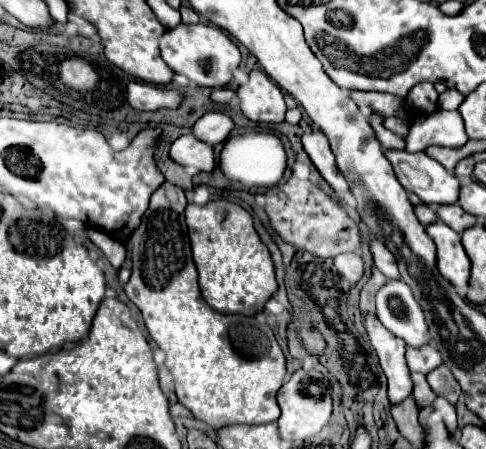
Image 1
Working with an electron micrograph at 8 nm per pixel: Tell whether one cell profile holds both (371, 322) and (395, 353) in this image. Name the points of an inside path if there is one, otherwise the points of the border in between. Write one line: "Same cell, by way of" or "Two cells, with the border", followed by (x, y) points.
Same cell, by way of (381, 338)

